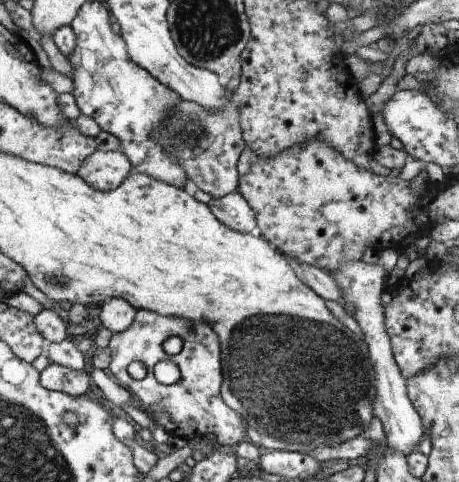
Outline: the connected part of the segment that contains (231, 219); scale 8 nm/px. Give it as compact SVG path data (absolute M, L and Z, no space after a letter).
M239 191L217 199L210 207L214 216L228 228L241 233L258 232L256 213Z

